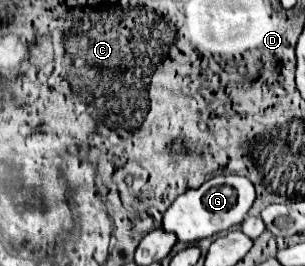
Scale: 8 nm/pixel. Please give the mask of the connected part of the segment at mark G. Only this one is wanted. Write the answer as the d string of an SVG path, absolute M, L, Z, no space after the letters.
M239 174L215 176L201 184L197 190L187 190L173 200L163 216L163 228L175 232L179 242L197 242L201 238L225 232L243 222L255 202L255 186Z

